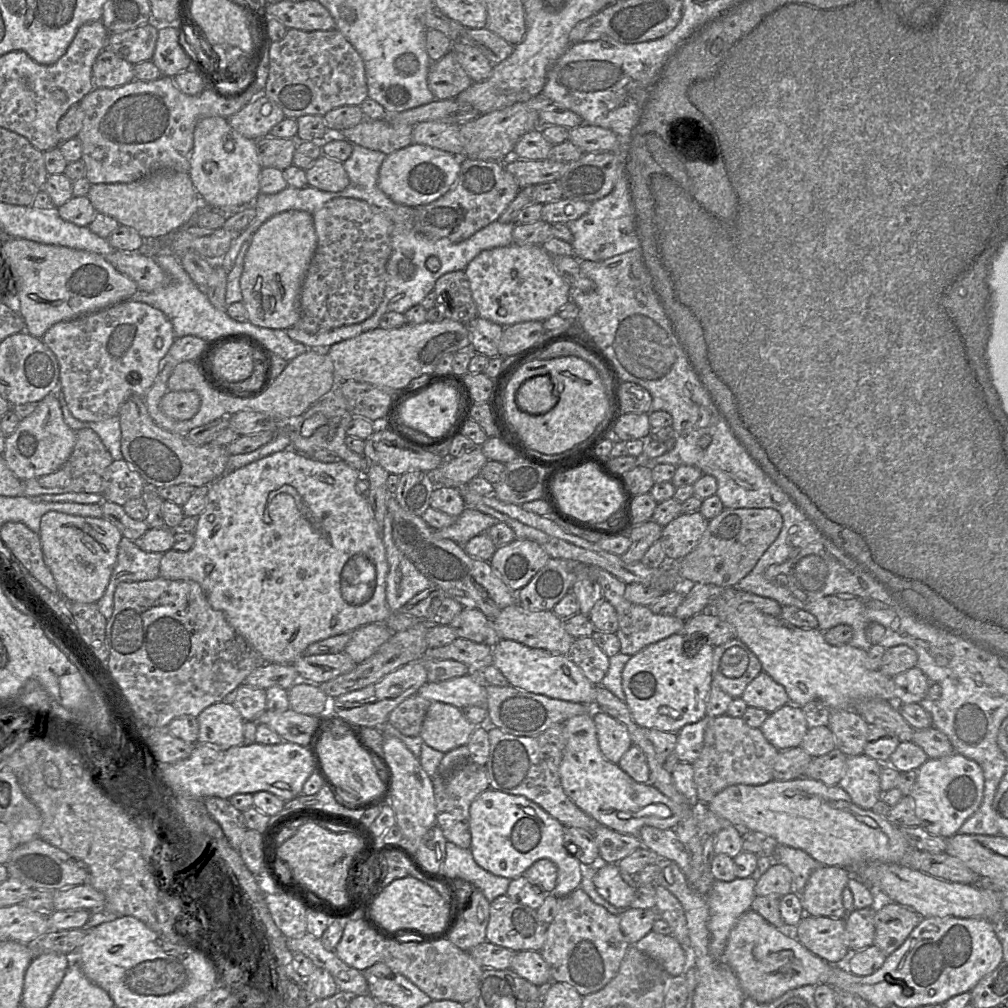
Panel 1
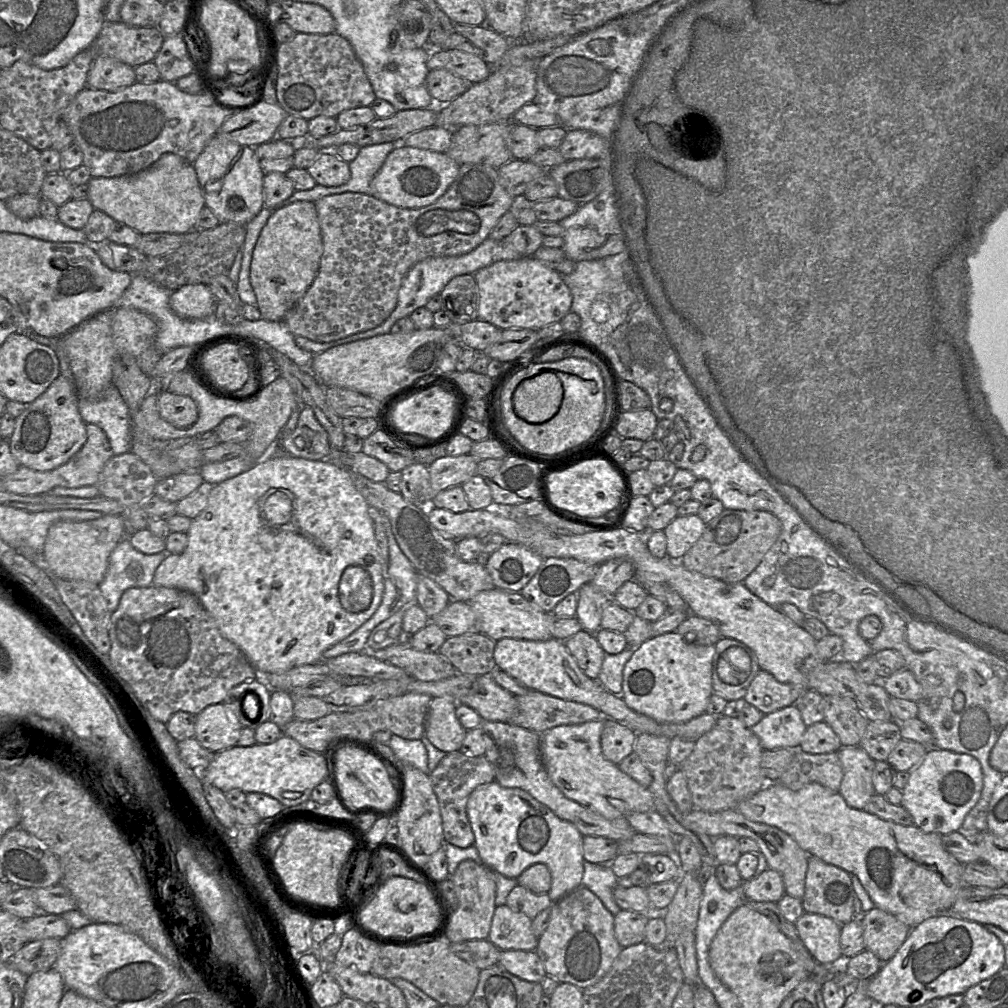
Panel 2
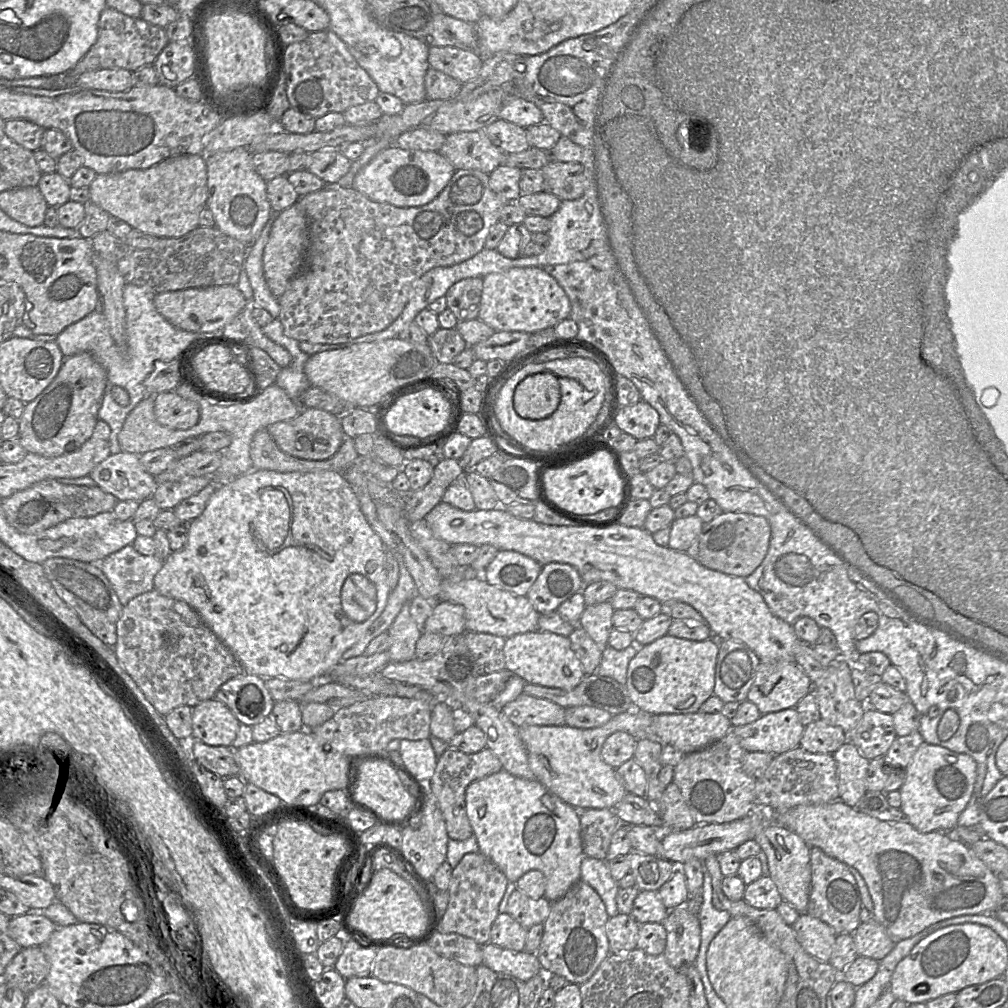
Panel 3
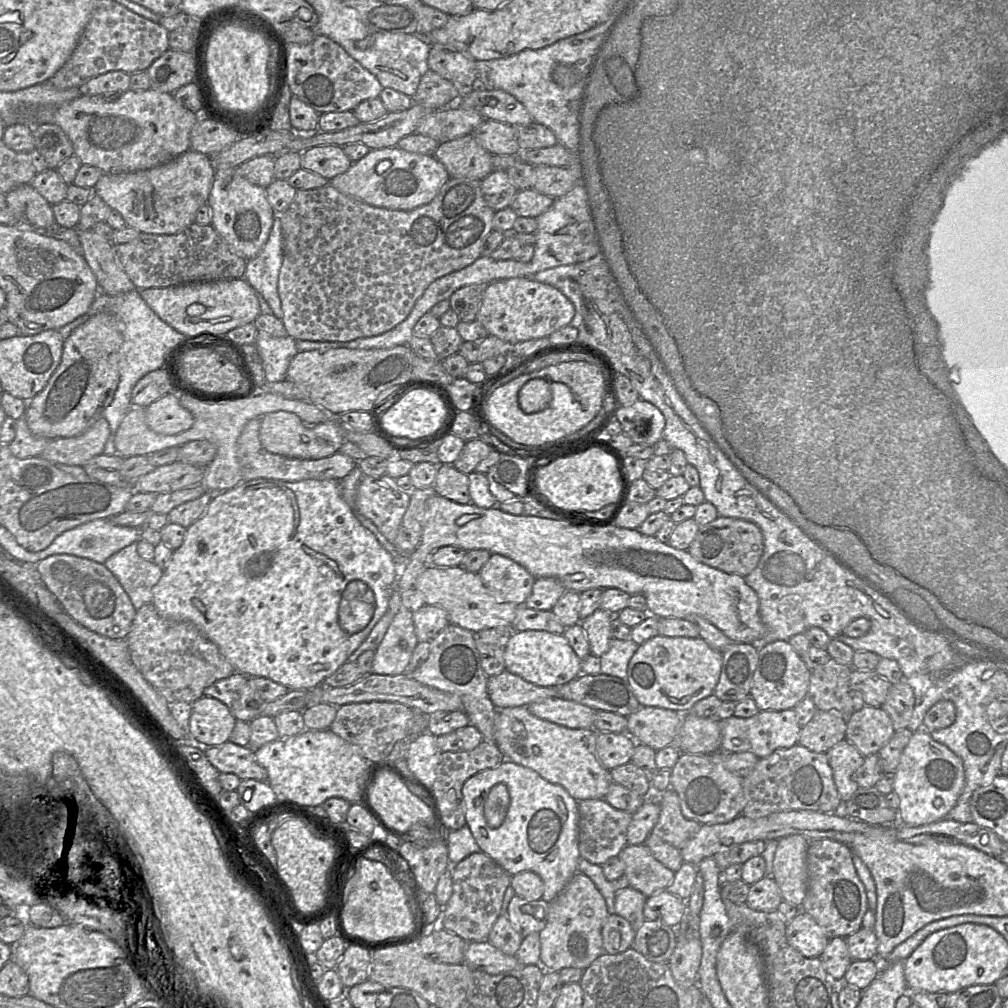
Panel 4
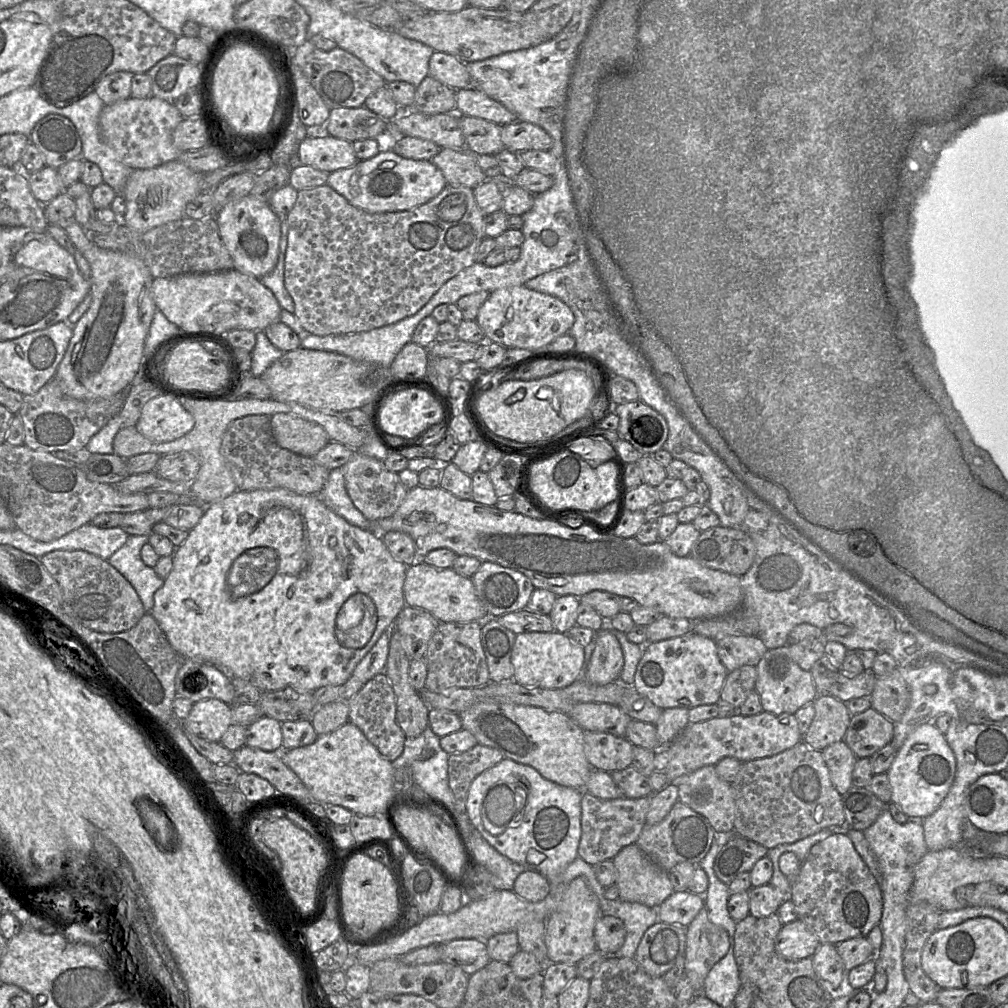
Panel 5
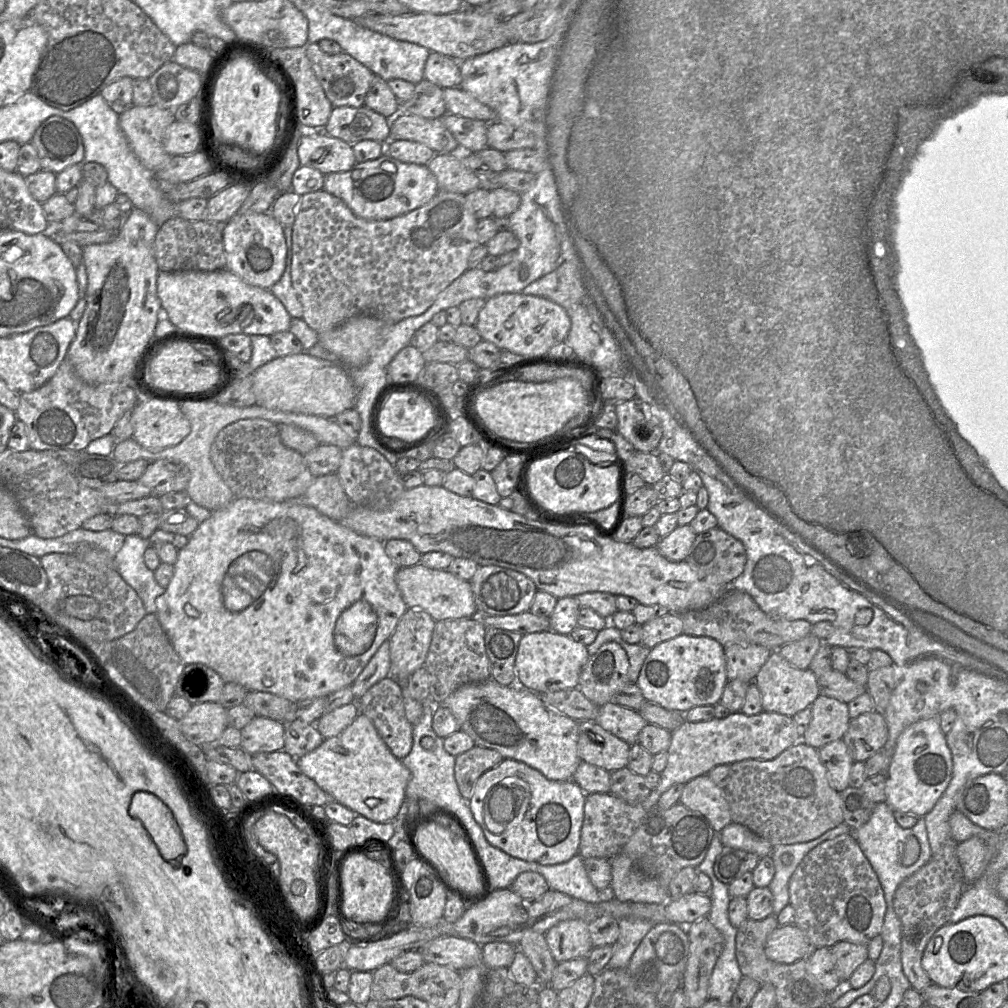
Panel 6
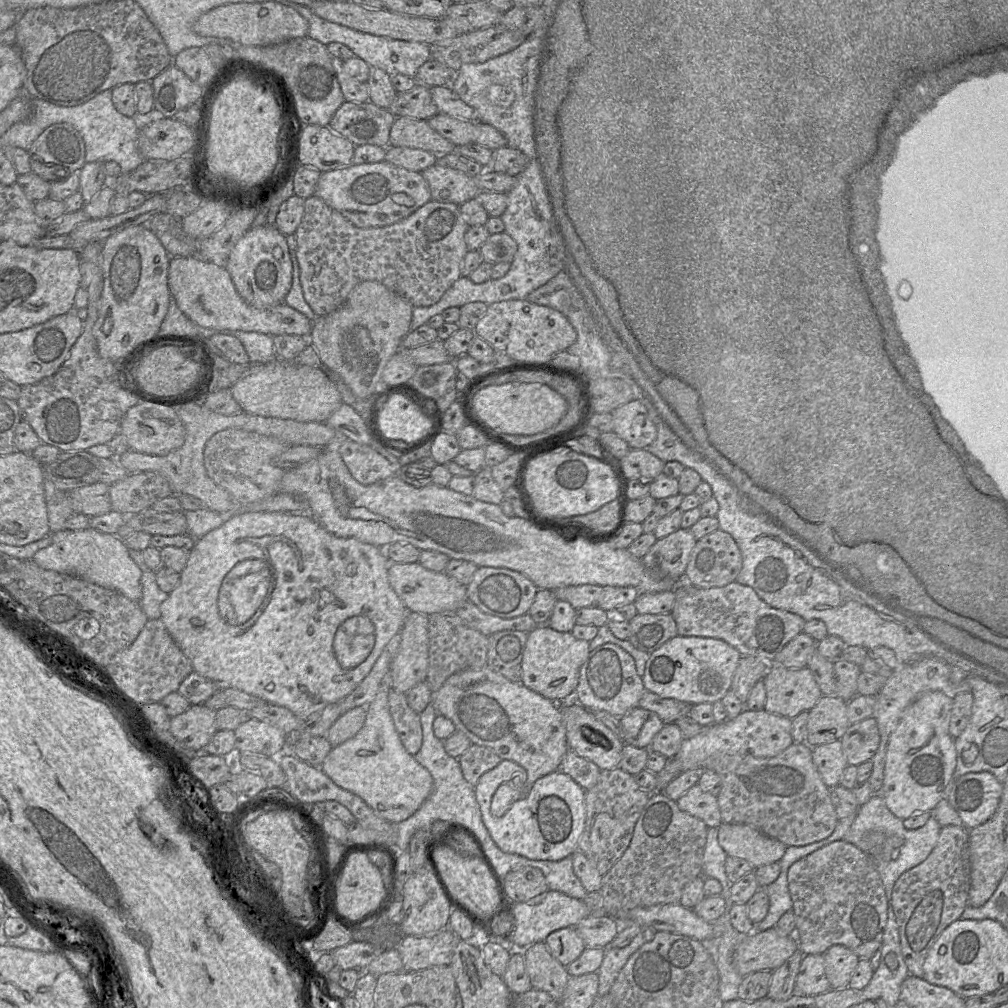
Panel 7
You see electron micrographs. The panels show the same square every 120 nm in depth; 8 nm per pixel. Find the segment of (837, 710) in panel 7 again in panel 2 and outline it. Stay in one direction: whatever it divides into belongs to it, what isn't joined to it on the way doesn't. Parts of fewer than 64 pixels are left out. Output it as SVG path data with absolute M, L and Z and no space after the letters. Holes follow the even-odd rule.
M824 721L807 727L800 744L800 750L810 754L838 752L841 747L839 736Z

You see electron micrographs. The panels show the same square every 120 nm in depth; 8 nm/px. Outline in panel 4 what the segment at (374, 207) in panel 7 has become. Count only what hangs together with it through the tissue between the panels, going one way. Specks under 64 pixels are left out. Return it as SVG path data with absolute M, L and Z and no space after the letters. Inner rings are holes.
M397 146L371 149L329 184L341 193L376 207L410 211L428 204L450 179L445 166L434 155L405 151Z

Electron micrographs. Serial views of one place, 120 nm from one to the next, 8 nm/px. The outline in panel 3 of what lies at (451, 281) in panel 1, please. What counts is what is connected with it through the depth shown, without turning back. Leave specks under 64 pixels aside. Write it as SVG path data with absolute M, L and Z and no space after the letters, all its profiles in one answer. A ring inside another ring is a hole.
M471 277L456 282L448 289L445 294L447 308L458 322L478 318L482 287L482 277Z

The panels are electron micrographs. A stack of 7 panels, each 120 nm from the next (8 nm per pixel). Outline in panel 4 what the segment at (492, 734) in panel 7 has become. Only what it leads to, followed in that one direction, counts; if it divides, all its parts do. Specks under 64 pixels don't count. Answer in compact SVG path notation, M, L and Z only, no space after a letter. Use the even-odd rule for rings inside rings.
M527 706L497 708L494 742L510 760L561 785L575 800L605 799L611 784L610 771L600 763L594 729L568 728L534 716Z

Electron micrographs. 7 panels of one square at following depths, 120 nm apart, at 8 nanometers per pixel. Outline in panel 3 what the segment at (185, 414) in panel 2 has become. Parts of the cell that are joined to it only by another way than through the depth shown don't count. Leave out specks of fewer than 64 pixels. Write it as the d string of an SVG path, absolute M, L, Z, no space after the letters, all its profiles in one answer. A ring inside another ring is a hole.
M175 391L154 395L154 413L160 424L176 430L190 429L200 418L198 404L182 398Z

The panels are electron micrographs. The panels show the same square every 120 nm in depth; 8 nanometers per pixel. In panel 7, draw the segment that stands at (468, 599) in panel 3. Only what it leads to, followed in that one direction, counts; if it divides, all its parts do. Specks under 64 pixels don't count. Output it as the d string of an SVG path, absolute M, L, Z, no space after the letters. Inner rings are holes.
M393 563L388 566L391 587L405 604L409 612L430 616L436 613L455 613L467 601L466 586L449 577L445 572L434 572L416 563Z

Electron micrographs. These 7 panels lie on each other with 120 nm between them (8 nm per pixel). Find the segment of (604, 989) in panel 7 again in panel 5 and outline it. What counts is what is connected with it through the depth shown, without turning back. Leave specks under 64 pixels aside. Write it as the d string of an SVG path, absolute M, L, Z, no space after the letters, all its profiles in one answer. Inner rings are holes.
M620 898L601 901L601 913L620 918L626 930L622 947L615 954L605 956L634 958L644 932L658 922L657 908L651 908L638 902L624 901Z

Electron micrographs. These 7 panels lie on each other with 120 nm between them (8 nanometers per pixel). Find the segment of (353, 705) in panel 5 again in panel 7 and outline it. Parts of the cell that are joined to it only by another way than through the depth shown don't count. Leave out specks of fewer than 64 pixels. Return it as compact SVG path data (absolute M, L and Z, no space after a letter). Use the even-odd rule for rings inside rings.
M391 690L388 704L399 738L411 755L416 755L422 746L423 734L420 714L408 704L406 694Z

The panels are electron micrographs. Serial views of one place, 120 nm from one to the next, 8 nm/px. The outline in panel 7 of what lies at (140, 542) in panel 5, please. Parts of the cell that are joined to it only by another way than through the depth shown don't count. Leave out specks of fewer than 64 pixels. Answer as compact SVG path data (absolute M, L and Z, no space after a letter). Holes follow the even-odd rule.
M129 550L130 556L142 571L141 587L142 597L140 605L150 620L161 617L160 606L165 601L169 594L163 592L156 582L156 574L150 570L144 562L143 552Z

